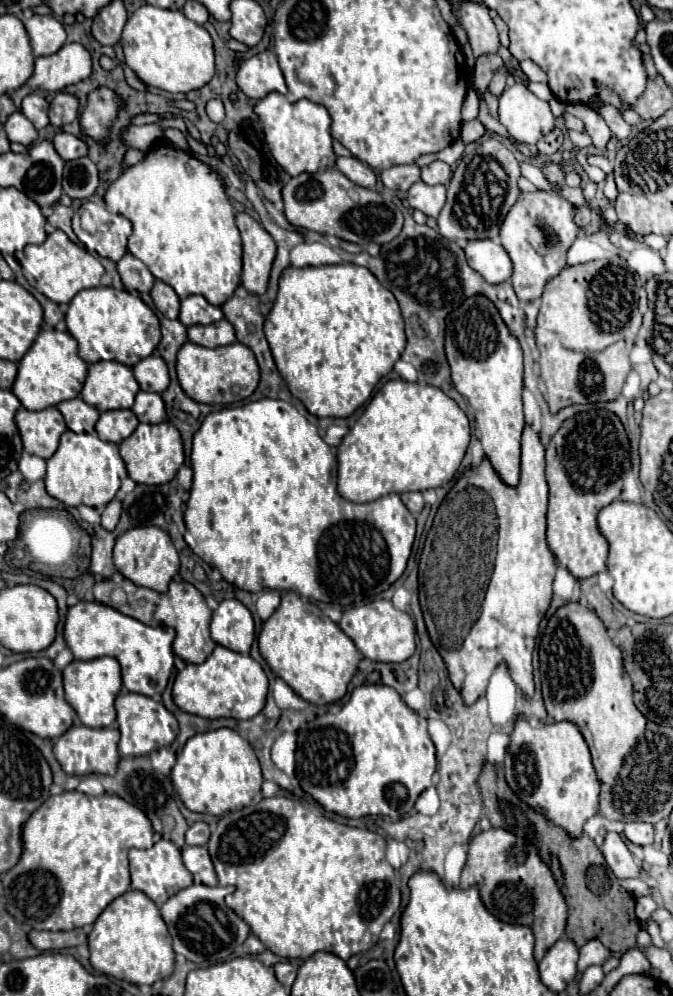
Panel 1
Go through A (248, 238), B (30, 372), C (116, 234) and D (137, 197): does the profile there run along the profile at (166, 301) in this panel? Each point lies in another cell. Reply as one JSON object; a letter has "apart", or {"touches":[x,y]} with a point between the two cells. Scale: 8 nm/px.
{"A":"apart","B":"apart","C":"apart","D":{"touches":[169,286]}}

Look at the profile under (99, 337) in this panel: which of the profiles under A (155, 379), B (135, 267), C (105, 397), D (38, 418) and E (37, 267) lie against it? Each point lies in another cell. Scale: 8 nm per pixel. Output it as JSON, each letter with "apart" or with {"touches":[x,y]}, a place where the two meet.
{"A":{"touches":[143,358]},"B":{"touches":[131,292]},"C":{"touches":[112,360]},"D":"apart","E":{"touches":[80,291]}}

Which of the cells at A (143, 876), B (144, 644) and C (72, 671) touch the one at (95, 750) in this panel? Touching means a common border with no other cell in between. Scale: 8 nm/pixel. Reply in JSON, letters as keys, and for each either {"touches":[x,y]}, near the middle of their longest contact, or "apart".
{"A":"apart","B":"apart","C":{"touches":[94,727]}}

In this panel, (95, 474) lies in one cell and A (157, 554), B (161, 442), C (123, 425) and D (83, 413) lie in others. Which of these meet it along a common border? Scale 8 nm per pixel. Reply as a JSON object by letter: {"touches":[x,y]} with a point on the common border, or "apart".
{"A":"apart","B":{"touches":[123,460]},"C":{"touches":[106,440]},"D":{"touches":[81,432]}}

